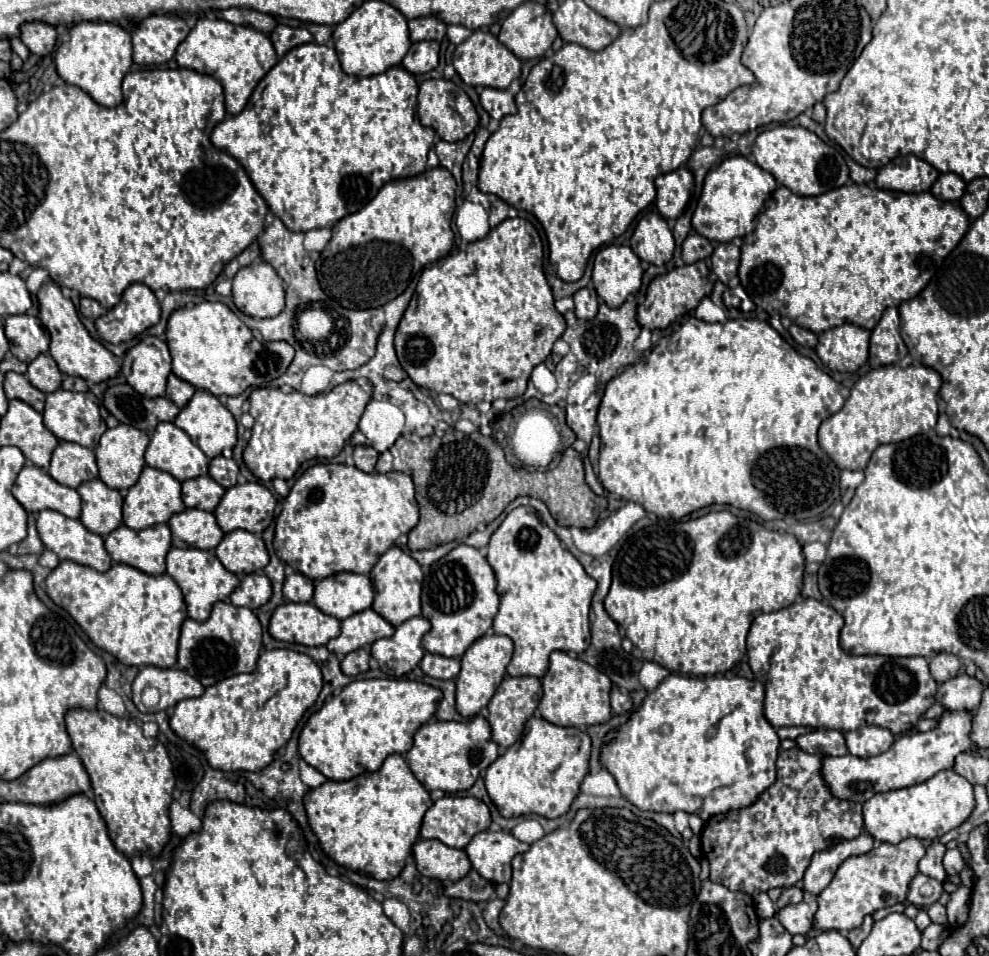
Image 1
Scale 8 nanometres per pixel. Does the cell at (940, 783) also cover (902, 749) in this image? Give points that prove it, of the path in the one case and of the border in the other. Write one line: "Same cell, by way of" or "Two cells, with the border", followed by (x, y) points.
Two cells, with the border (862, 805), (875, 794), (921, 784), (921, 782), (929, 780), (929, 778), (932, 778), (941, 770), (952, 769)

